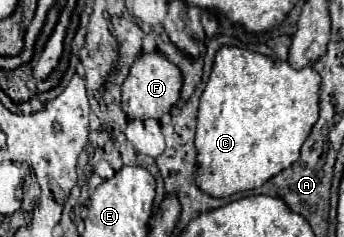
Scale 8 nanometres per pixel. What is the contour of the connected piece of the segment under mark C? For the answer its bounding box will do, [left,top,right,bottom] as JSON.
[197,46,319,198]

